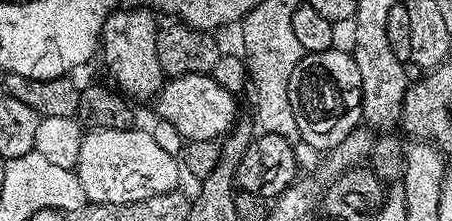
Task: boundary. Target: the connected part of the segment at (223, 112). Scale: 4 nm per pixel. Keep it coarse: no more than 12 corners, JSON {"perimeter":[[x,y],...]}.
{"perimeter":[[213,75],[167,79],[157,119],[183,141],[218,140],[236,123],[235,93]]}

